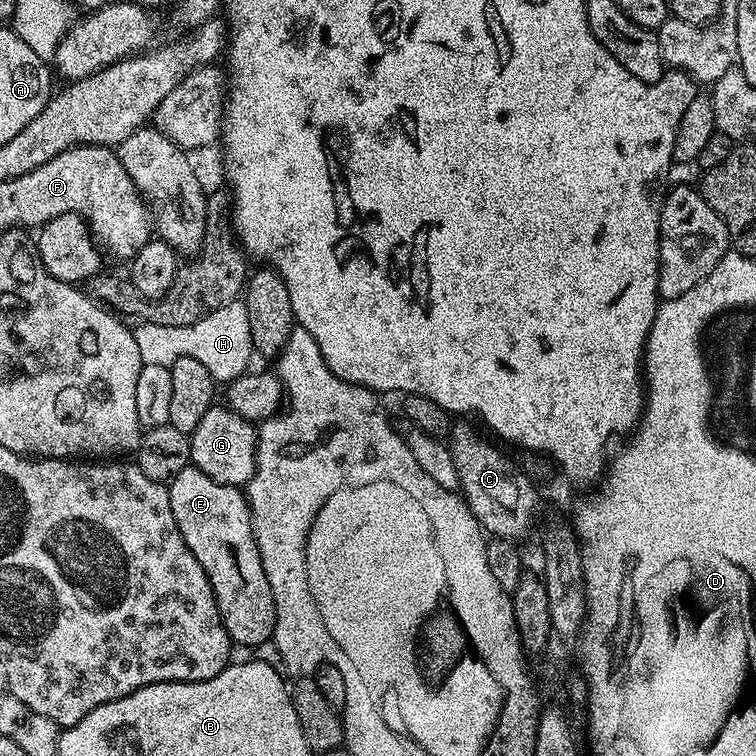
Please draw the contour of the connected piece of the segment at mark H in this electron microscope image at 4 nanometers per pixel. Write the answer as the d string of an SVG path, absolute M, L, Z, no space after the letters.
M240 298L218 306L218 310L206 314L206 318L198 318L198 322L190 322L190 326L135 325L132 337L134 342L138 342L141 364L171 368L178 358L198 358L198 362L210 370L212 379L220 386L227 386L231 380L245 375L249 371L248 363L254 357L249 315Z

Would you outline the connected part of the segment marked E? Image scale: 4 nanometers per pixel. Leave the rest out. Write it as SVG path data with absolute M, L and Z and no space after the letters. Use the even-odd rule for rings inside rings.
M194 466L173 476L167 489L174 522L178 522L178 530L186 546L190 546L190 554L194 554L198 566L206 570L229 640L233 645L245 644L248 648L256 648L267 640L269 643L276 634L276 596L270 594L270 582L266 582L266 570L262 570L247 495L237 485L216 482Z

